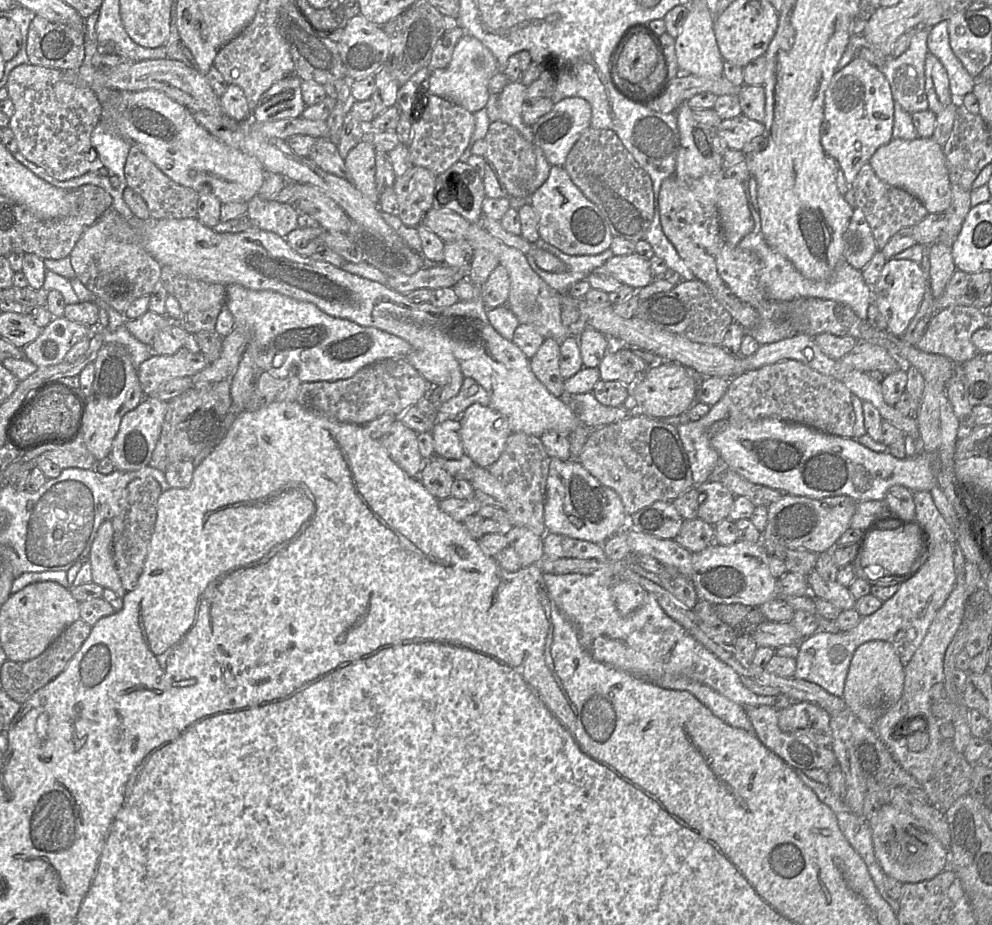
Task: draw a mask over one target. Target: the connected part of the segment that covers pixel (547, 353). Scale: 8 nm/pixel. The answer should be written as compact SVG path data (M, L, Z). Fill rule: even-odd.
M545 339L536 354L530 359L534 374L557 398L565 398L564 379L560 373L560 343L553 339Z

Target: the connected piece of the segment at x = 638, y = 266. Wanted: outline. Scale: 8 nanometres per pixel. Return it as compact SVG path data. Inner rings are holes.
M636 253L630 255L614 255L606 261L604 268L622 284L640 289L650 284L655 277L651 273L649 260Z

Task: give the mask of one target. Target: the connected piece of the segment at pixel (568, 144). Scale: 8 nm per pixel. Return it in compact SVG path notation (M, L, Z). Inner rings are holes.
M566 97L556 101L552 109L531 126L533 143L541 150L550 165L562 166L566 157L581 136L590 127L591 107L580 97Z

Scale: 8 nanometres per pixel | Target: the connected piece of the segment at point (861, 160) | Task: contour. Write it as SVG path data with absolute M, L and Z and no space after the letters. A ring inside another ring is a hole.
M854 58L833 75L825 92L821 145L838 162L848 184L852 184L860 169L869 164L876 150L892 140L894 103L884 74L862 58Z

